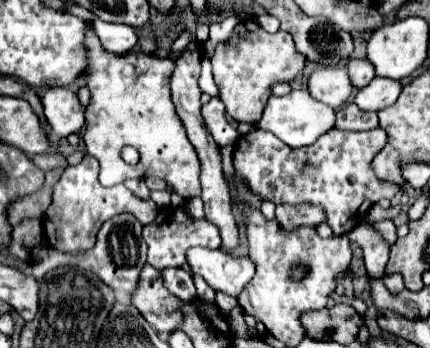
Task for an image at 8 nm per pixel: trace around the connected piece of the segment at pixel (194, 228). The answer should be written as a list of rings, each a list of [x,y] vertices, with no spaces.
[[[185,212],[179,214],[179,222],[173,222],[171,216],[169,216],[169,220],[165,218],[163,222],[151,222],[147,226],[143,226],[143,240],[149,246],[147,262],[157,270],[183,266],[187,262],[187,248],[193,248],[193,246],[219,248],[219,244],[221,244],[221,236],[219,236],[217,228],[211,222],[197,220],[197,218],[193,218],[193,216],[185,214]]]

